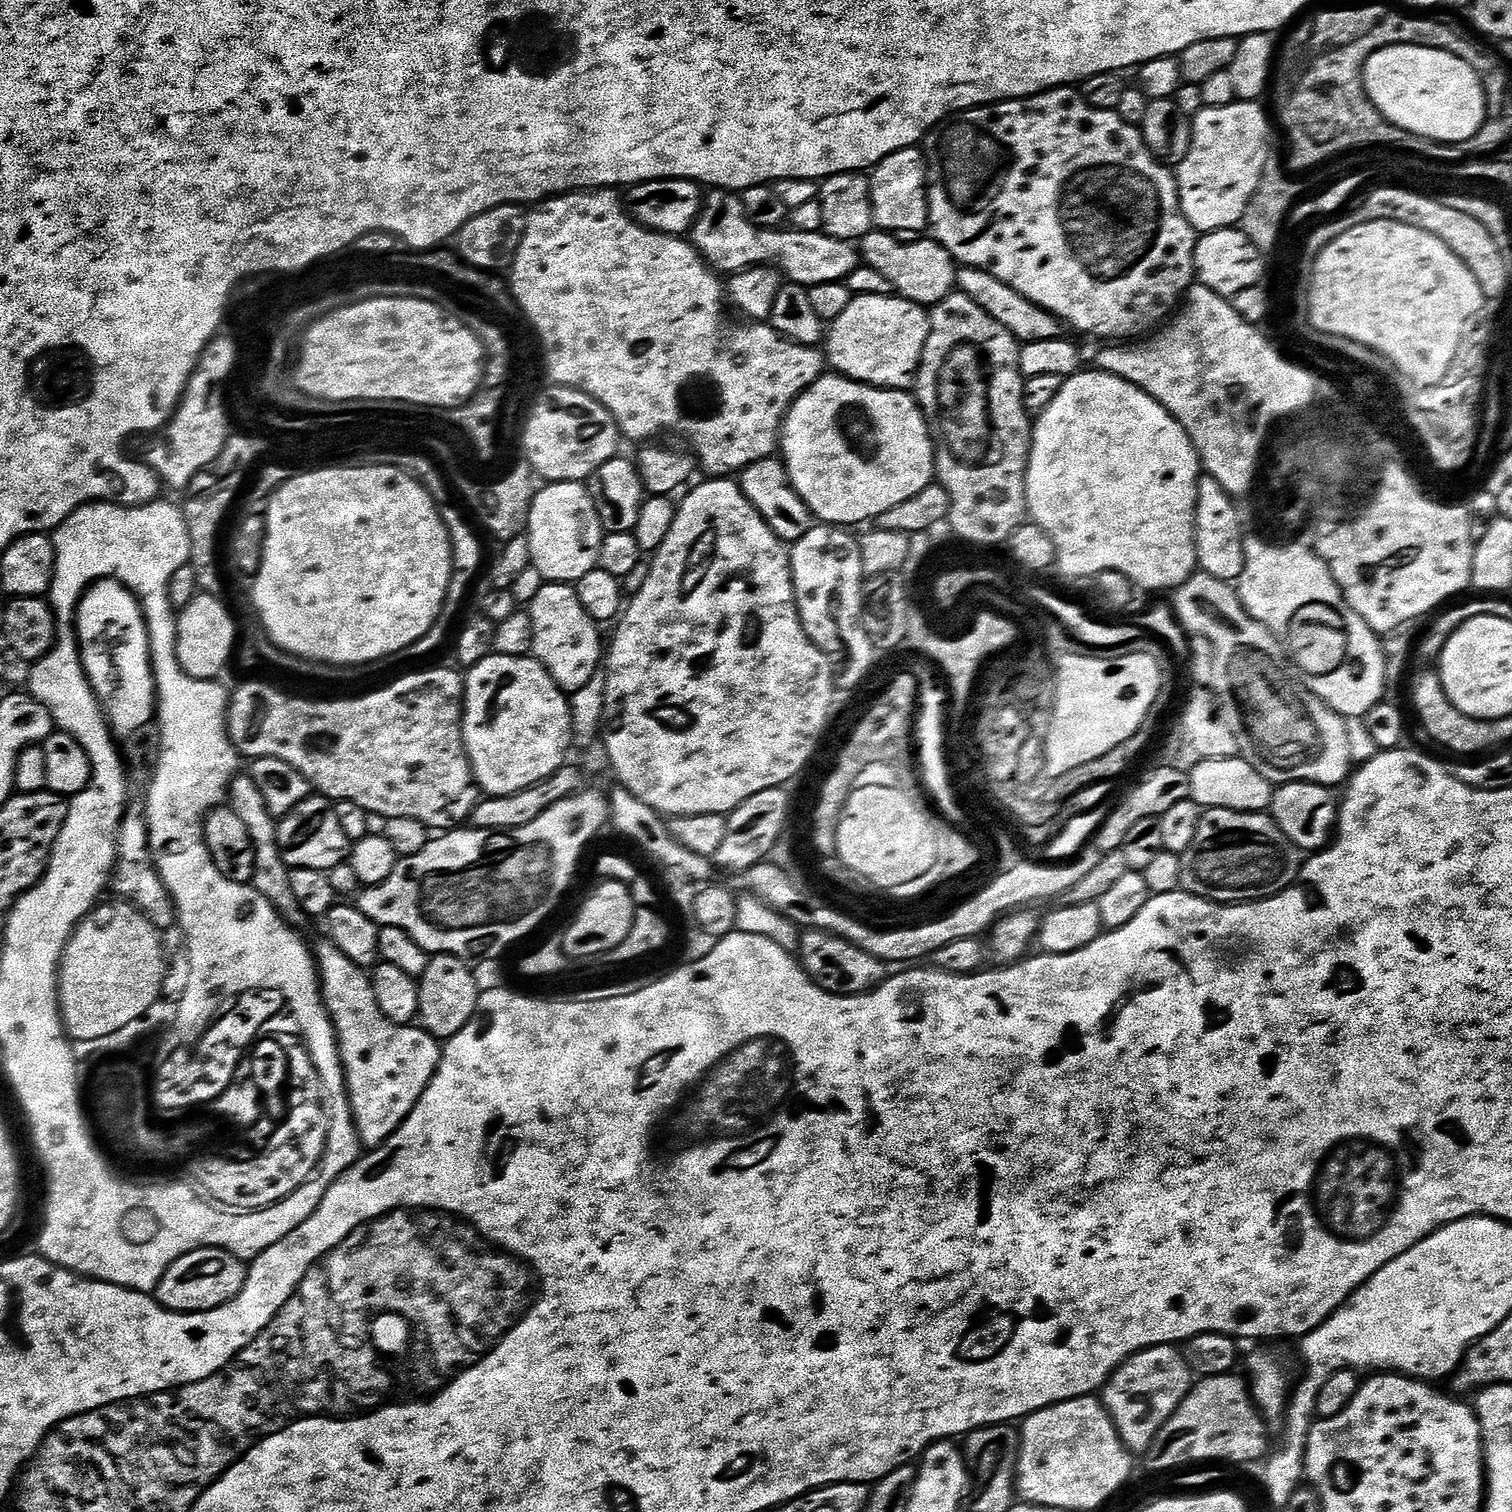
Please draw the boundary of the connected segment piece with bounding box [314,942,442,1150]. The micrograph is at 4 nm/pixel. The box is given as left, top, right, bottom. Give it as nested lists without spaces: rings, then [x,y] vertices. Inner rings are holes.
[[[321,942],[320,945],[315,945],[314,955],[316,966],[320,969],[324,1005],[332,1018],[338,1038],[358,1138],[365,1149],[375,1150],[382,1147],[404,1125],[408,1115],[422,1098],[428,1083],[434,1078],[436,1068],[440,1065],[442,1044],[435,1036],[424,1031],[423,1027],[395,1024],[385,1018],[378,1010],[378,998],[374,998],[371,975],[354,962],[350,962],[350,958],[346,958],[346,954],[338,950],[338,946]]]

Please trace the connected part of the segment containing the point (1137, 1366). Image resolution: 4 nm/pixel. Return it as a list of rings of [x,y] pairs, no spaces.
[[[1163,1344],[1142,1350],[1130,1357],[1108,1377],[1102,1389],[1102,1403],[1110,1415],[1122,1442],[1133,1454],[1147,1454],[1158,1430],[1178,1410],[1194,1383],[1194,1373],[1184,1361],[1179,1347]]]

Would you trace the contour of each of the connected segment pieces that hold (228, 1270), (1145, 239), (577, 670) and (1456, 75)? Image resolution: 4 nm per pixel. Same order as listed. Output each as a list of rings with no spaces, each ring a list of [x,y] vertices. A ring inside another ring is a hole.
[[[199,1248],[168,1267],[154,1296],[171,1312],[209,1312],[231,1302],[242,1290],[247,1277],[245,1261],[234,1254],[221,1248]]]
[[[1075,87],[1051,88],[1049,92],[1028,96],[1025,100],[1003,100],[1000,104],[970,108],[933,128],[926,137],[927,144],[928,223],[931,235],[951,254],[953,260],[994,274],[994,278],[1006,282],[1006,286],[1018,290],[1018,294],[1039,308],[1053,312],[1067,327],[1069,324],[1088,336],[1109,336],[1112,342],[1140,338],[1163,325],[1192,287],[1198,233],[1190,226],[1180,208],[1173,169],[1161,164],[1152,155],[1137,125],[1122,122],[1116,111],[1107,112],[1090,106]]]
[[[545,582],[530,605],[530,615],[534,622],[531,655],[550,673],[561,692],[571,694],[582,690],[582,686],[586,686],[586,682],[590,682],[590,678],[598,675],[602,668],[602,628],[590,618],[590,614],[586,614],[586,610],[582,610],[575,587]]]
[[[1405,44],[1378,50],[1364,63],[1364,91],[1372,99],[1372,107],[1377,108],[1391,124],[1415,136],[1437,140],[1439,144],[1457,144],[1474,138],[1488,116],[1488,100],[1484,97],[1484,81],[1480,73],[1446,50]]]

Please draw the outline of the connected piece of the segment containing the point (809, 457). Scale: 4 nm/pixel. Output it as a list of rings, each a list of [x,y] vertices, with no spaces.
[[[825,374],[818,377],[790,406],[790,410],[784,415],[784,423],[780,429],[778,452],[784,461],[784,468],[788,472],[794,490],[806,502],[813,517],[817,521],[837,526],[864,524],[867,520],[868,523],[874,522],[882,514],[886,514],[886,510],[890,510],[893,506],[899,506],[902,502],[908,501],[909,498],[914,498],[914,494],[926,490],[926,486],[933,484],[936,475],[936,446],[932,442],[932,435],[928,432],[928,423],[924,421],[920,405],[916,403],[915,399],[904,390],[874,388],[870,384],[859,384],[858,381],[849,380],[847,376],[839,374]]]

